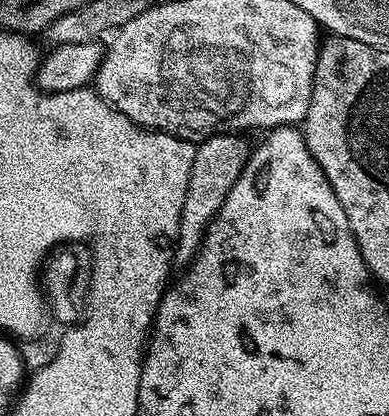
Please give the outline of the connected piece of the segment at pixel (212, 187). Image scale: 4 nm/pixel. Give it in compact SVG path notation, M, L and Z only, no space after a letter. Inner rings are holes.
M218 133L197 144L192 163L192 175L188 179L188 191L184 195L184 207L180 211L180 231L178 243L174 247L174 265L185 267L193 261L194 256L206 238L206 229L214 222L214 216L220 211L228 191L240 179L240 171L248 163L252 152L244 138L238 133Z

